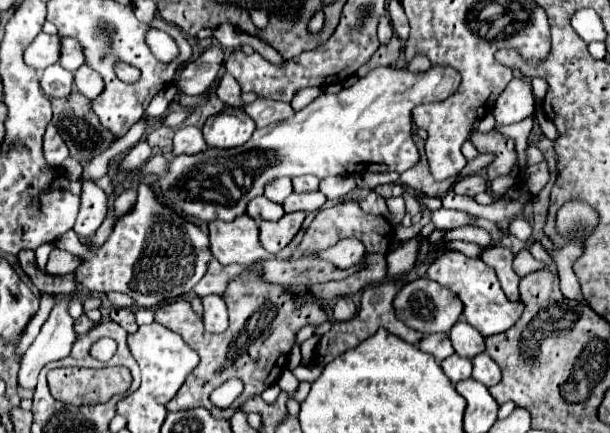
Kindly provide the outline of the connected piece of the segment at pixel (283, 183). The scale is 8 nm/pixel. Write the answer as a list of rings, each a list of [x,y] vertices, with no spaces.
[[[276,179],[276,181],[270,181],[268,185],[266,185],[266,197],[270,199],[270,201],[274,201],[274,203],[282,203],[288,195],[292,193],[292,181],[290,179]]]

